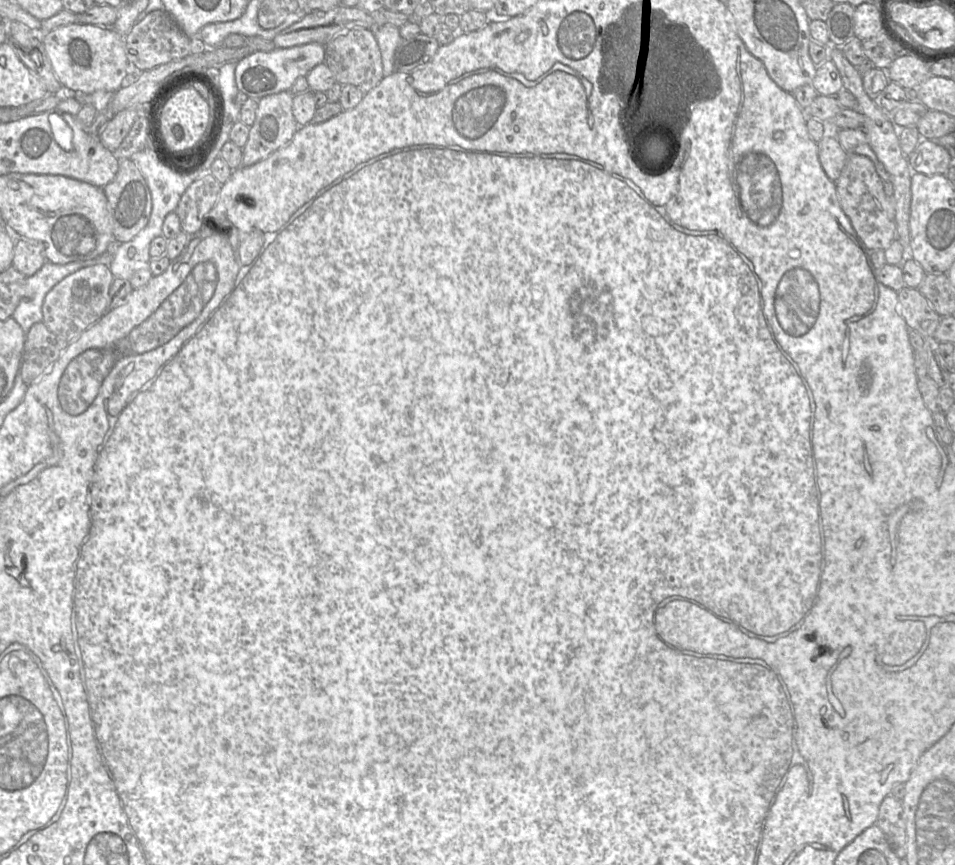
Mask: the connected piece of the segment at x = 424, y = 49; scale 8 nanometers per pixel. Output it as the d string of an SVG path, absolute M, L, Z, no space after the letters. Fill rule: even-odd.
M418 33L411 38L401 39L393 55L393 69L408 72L429 61L440 44L435 37Z

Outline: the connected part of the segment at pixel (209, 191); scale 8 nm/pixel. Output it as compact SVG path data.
M211 173L195 180L183 193L175 210L181 223L182 231L187 234L197 234L201 226L207 225L209 212L218 200L222 185Z

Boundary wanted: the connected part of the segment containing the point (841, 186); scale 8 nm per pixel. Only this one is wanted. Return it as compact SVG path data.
M848 154L841 175L834 183L840 206L865 247L869 250L888 248L896 239L894 195L893 202L886 197L883 180L873 162L863 155Z

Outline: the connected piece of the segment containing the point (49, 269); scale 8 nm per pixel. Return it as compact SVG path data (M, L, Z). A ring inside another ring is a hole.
M98 258L67 264L46 261L35 274L27 277L24 294L11 316L20 325L25 335L33 324L43 320L42 304L46 294L68 275L96 264L100 264Z

